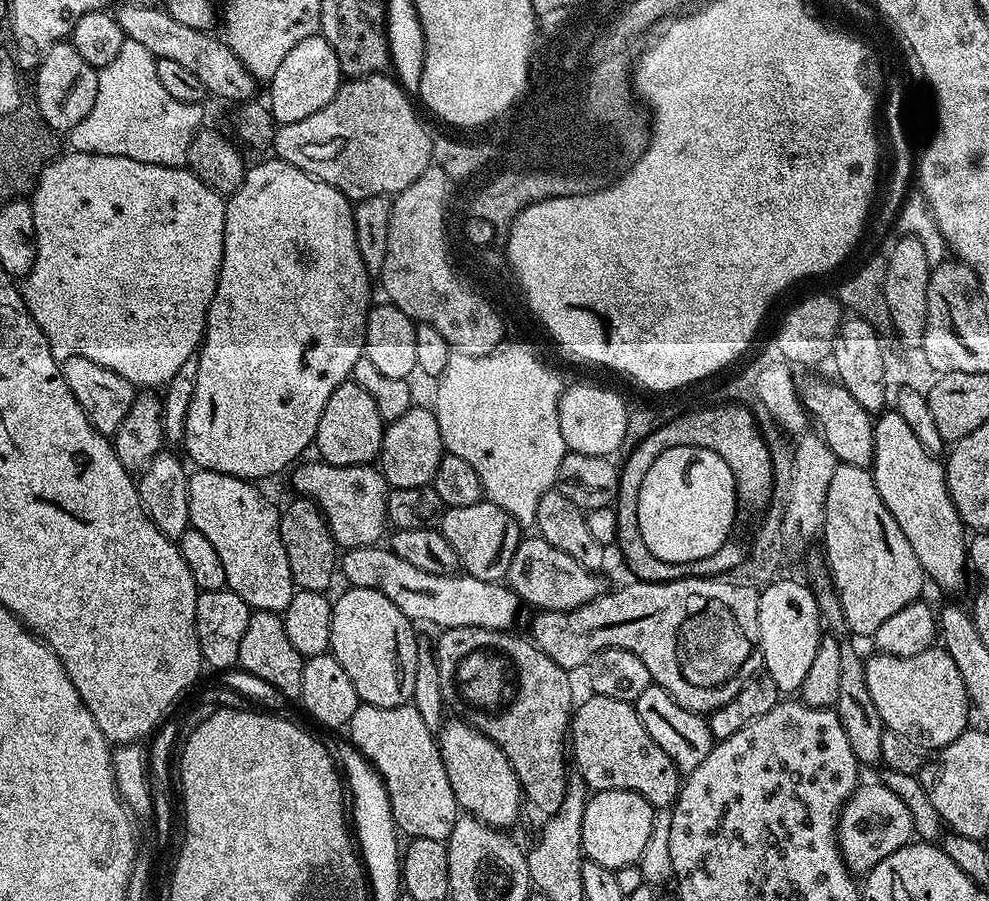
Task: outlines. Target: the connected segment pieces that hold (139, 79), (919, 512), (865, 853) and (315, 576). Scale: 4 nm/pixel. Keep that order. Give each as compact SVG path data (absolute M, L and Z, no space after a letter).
M124 39L114 62L99 69L98 98L94 98L90 114L67 133L71 151L134 158L134 162L167 168L187 165L191 143L205 123L205 109L173 98L158 79L156 62L146 46Z
M885 410L875 417L874 458L870 471L878 486L878 494L882 494L882 502L886 502L886 510L894 514L894 522L898 522L902 534L906 534L906 542L910 542L910 547L914 550L914 558L918 558L925 577L948 592L958 591L964 584L964 572L966 573L968 568L966 529L950 498L948 473L945 465L937 457L931 456L922 446L922 442L918 442L914 430L906 426L906 421L902 419L900 412Z
M881 782L861 783L844 803L836 822L836 845L840 848L840 856L844 865L856 874L871 872L882 858L913 840L912 818L906 802Z
M295 498L289 502L280 512L280 537L282 546L286 546L286 562L290 562L290 574L293 585L302 592L323 592L329 591L332 579L338 576L338 545L332 536L330 526L324 517L324 511L310 499Z

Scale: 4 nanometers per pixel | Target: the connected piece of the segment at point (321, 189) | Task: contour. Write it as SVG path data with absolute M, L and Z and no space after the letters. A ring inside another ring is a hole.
M271 158L272 160L264 160L261 164L256 164L247 169L244 180L238 186L235 193L227 197L224 206L224 253L222 254L222 266L220 267L220 277L218 278L218 286L214 290L214 298L210 302L210 310L208 311L208 325L204 328L204 338L198 349L198 382L194 382L194 398L190 398L190 410L186 414L186 430L184 431L184 439L182 448L188 451L187 459L196 463L197 469L205 472L221 472L222 474L230 474L238 477L239 480L249 482L261 482L267 476L276 476L283 468L291 469L293 465L301 459L307 448L313 447L316 439L316 431L318 430L318 418L322 418L322 410L326 410L326 402L330 402L330 394L334 394L334 390L338 390L338 386L342 386L351 377L354 370L354 362L358 362L358 358L364 354L364 331L366 330L366 318L370 307L370 299L368 300L368 283L370 277L366 266L362 262L362 254L358 254L358 238L354 234L354 218L352 217L353 205L348 197L344 196L337 188L330 186L321 180L315 180L310 174L306 174L302 170L298 170L298 166L290 166L285 160L279 158Z

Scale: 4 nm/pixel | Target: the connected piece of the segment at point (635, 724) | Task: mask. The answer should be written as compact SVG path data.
M588 694L584 701L575 705L570 721L570 760L575 771L584 779L585 785L592 792L606 790L630 790L642 794L653 809L667 808L676 803L676 795L680 793L682 773L670 762L666 750L646 734L646 726L642 726L642 718L638 718L635 703Z

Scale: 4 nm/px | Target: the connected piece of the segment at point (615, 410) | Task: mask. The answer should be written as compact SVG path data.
M569 383L561 392L558 402L558 426L562 426L562 438L566 442L568 451L606 457L616 454L625 437L629 411L629 405L624 405L623 398L618 393L611 392L608 388L599 388L596 384Z

